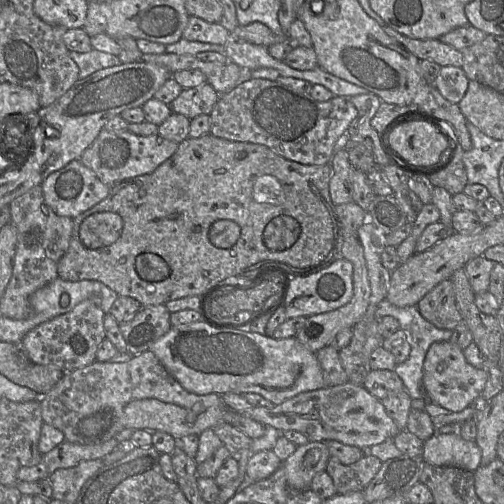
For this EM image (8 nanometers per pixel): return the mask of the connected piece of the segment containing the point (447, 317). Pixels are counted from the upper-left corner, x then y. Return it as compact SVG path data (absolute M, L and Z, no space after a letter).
M443 280L429 291L416 305L420 315L439 329L453 331L462 321L456 306L453 285Z

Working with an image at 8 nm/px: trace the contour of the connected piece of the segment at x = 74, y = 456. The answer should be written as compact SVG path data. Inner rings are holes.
M111 439L99 445L81 445L64 440L48 453L42 456L42 462L48 469L48 474L57 469L71 468L82 461L103 458L116 449L118 440Z

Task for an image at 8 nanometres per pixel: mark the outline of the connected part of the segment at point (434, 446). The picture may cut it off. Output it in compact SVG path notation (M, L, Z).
M435 433L423 444L422 459L435 466L457 466L474 472L481 465L481 450L475 441L464 440L457 433Z

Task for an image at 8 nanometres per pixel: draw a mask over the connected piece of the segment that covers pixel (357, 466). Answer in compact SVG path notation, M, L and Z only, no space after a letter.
M366 453L351 465L343 465L336 458L330 457L325 472L331 476L337 494L347 494L364 491L379 472L382 463L375 456Z

